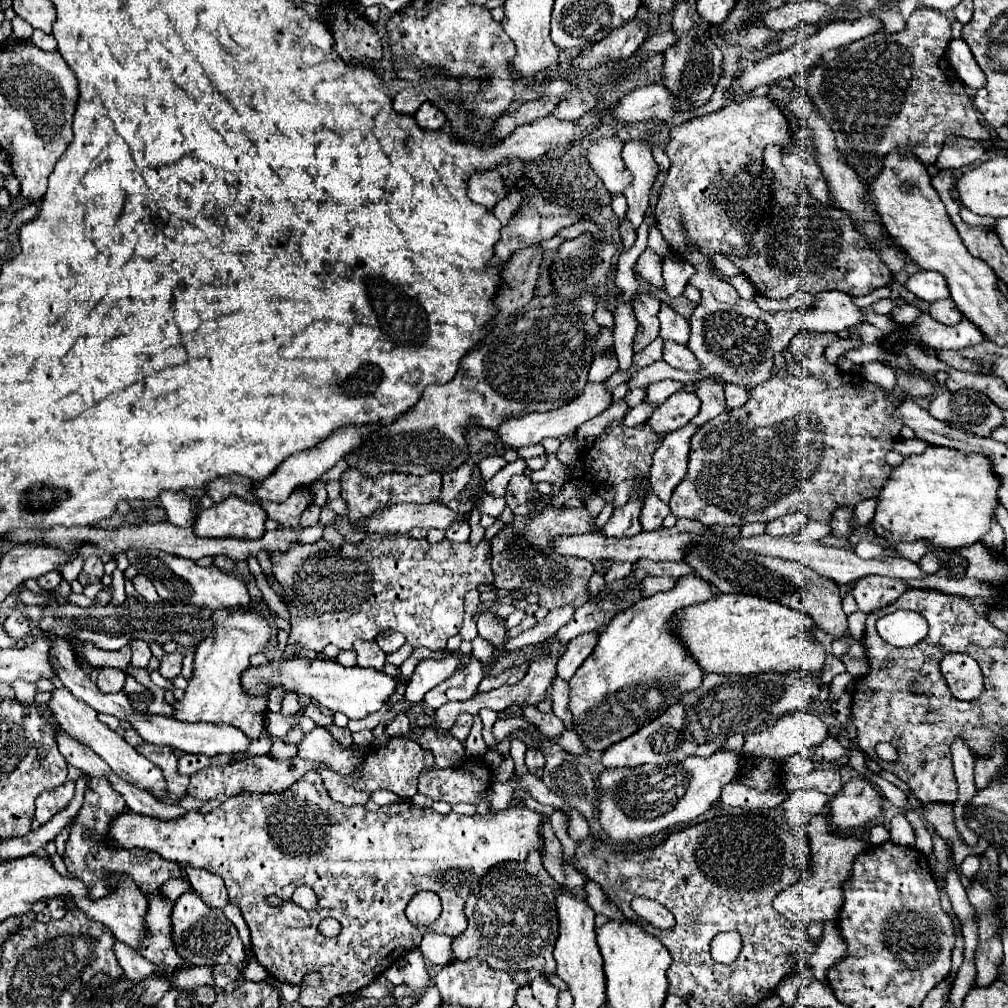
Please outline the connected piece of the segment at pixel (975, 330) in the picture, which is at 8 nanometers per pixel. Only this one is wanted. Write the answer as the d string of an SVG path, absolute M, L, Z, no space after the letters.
M922 314L910 324L910 334L914 340L930 346L930 348L942 348L942 350L962 350L976 344L982 344L986 340L984 332L980 332L978 326L974 326L970 320L960 320L956 326L946 326L936 322L930 314Z

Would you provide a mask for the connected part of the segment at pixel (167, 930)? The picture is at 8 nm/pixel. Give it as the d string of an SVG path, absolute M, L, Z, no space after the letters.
M152 894L150 908L146 914L148 922L148 936L144 938L140 946L140 954L154 964L164 966L164 974L172 974L182 966L188 966L174 950L172 944L172 928L170 928L170 910L172 902L160 898L158 894Z

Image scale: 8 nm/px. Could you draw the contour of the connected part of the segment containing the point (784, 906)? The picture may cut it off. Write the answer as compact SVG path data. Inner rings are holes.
M814 816L810 824L805 826L805 831L810 842L810 868L796 884L782 890L774 898L774 910L804 928L812 922L828 922L838 918L842 906L842 882L846 880L846 876L850 876L854 858L870 846L866 840L836 836L824 816Z

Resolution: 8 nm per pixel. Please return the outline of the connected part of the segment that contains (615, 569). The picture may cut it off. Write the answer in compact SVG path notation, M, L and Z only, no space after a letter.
M614 562L608 570L607 574L604 576L606 582L614 581L617 579L626 578L631 570L633 565L629 562Z

